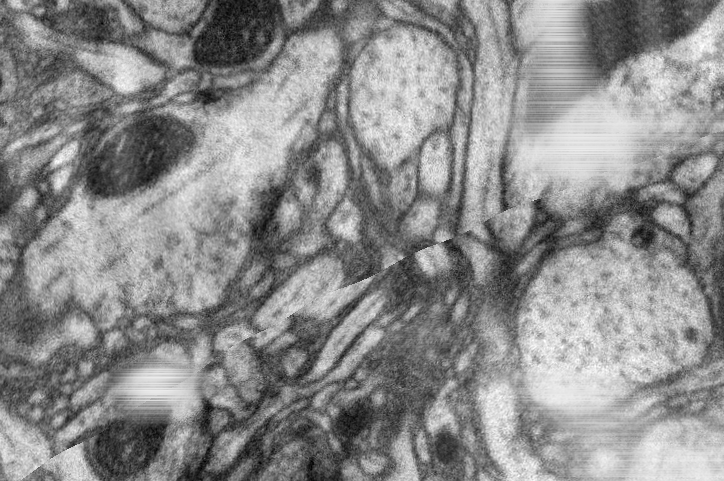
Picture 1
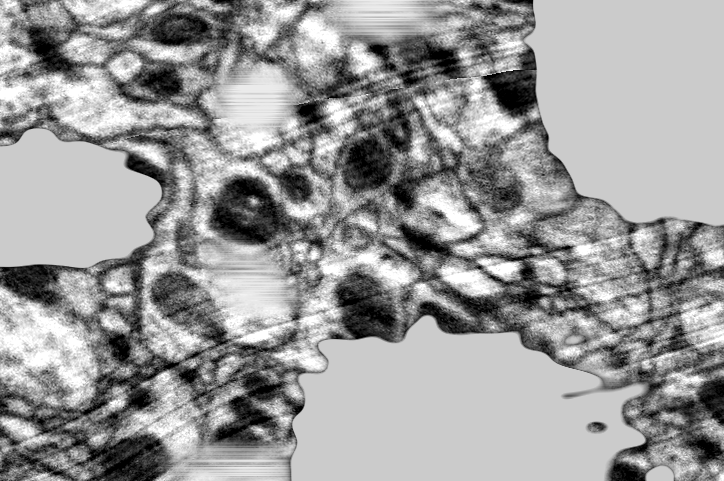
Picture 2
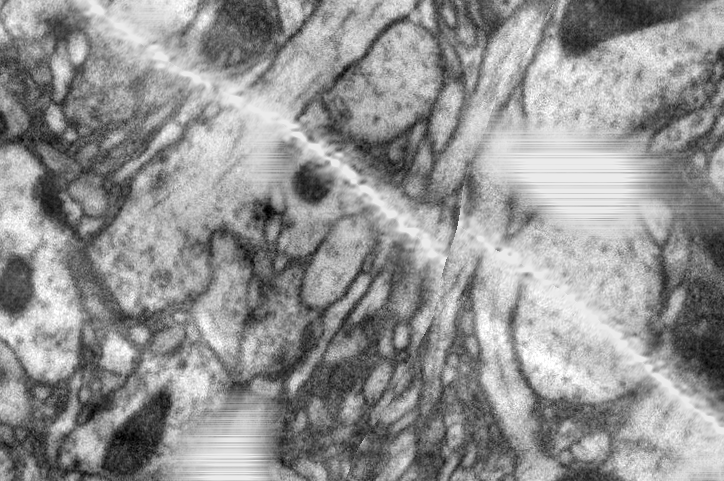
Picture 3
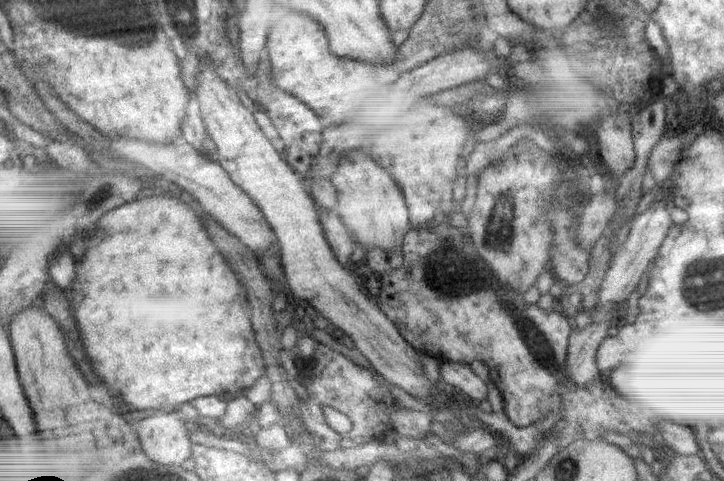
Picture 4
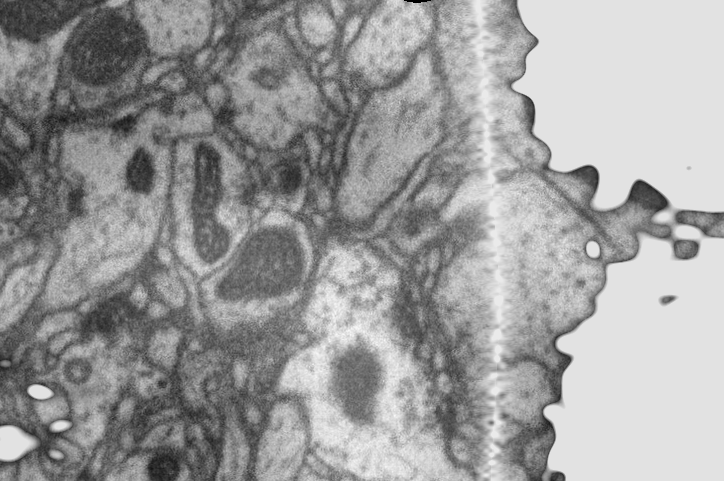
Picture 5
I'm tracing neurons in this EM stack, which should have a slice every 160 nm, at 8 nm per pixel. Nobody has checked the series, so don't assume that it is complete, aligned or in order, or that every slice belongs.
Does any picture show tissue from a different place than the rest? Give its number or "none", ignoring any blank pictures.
2

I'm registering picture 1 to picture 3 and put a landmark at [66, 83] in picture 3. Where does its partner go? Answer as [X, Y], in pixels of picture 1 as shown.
[53, 63]

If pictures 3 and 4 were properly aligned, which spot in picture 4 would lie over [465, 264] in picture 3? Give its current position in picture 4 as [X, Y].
[273, 274]

